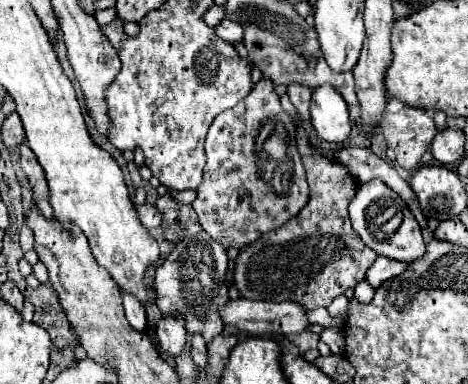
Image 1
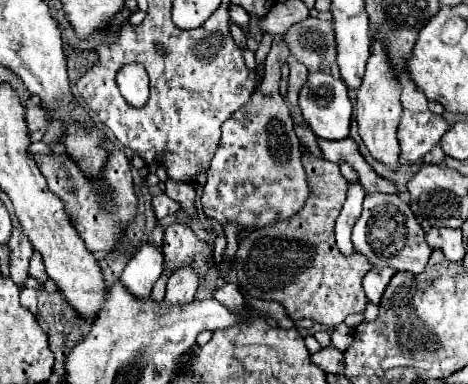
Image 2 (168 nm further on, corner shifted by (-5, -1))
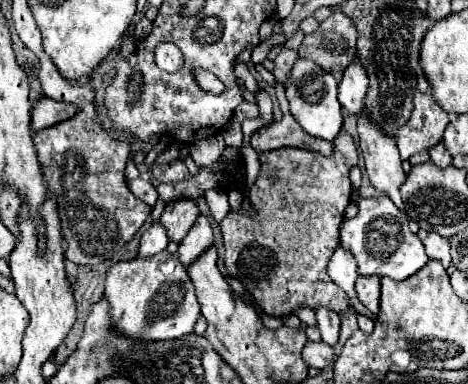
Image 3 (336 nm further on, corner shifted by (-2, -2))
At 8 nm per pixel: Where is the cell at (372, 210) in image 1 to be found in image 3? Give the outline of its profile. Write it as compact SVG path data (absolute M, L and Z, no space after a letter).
M387 195L361 199L357 207L357 217L345 219L341 223L341 245L355 255L361 275L387 275L395 281L403 281L417 273L429 261L423 243L409 231L407 215L397 209L395 203L387 199Z

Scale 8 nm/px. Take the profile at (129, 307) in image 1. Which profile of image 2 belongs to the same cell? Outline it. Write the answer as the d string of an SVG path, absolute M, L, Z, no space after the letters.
M146 242L136 250L132 260L126 264L120 280L126 284L126 288L130 292L134 292L134 296L148 298L152 292L152 286L160 278L162 270L164 270L162 248Z

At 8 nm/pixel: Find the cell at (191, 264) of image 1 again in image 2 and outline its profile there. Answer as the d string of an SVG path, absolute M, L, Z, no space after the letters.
M172 222L164 230L164 254L166 254L166 266L174 272L182 262L190 262L190 258L196 258L194 266L198 266L200 278L208 272L210 260L214 260L212 248L200 240L194 230L188 226L188 222Z

